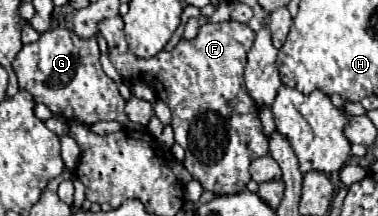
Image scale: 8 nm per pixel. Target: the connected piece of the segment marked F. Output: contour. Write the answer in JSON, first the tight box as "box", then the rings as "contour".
{"box":[100,16,268,194],"contour":[[[120,16],[108,18],[100,22],[100,34],[108,42],[110,50],[110,62],[118,70],[118,74],[126,82],[136,82],[142,80],[152,90],[156,96],[172,110],[172,128],[176,134],[176,142],[186,150],[184,166],[186,170],[200,180],[204,190],[216,192],[216,194],[236,194],[246,188],[248,182],[248,168],[250,162],[262,154],[268,154],[268,136],[262,132],[262,122],[258,118],[258,108],[254,106],[254,100],[250,94],[246,94],[244,82],[244,66],[246,66],[246,54],[254,42],[256,32],[248,24],[240,22],[208,22],[200,26],[198,34],[192,40],[182,38],[174,50],[158,52],[152,58],[136,58],[130,54],[128,42],[124,38],[124,22]]]}

